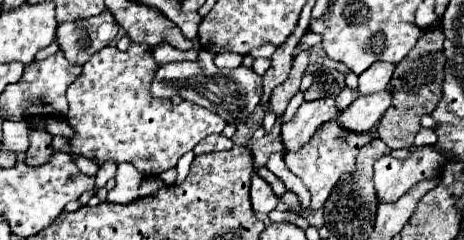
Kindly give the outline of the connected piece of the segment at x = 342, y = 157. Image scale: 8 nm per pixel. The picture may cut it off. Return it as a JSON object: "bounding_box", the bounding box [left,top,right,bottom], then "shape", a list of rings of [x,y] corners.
{"bounding_box":[285,122,373,210],"shape":[[[325,122],[325,126],[321,126],[317,130],[317,134],[299,152],[285,154],[285,162],[287,162],[289,170],[293,174],[297,174],[311,192],[311,210],[323,208],[337,178],[341,178],[341,174],[345,174],[345,172],[347,174],[353,172],[353,162],[355,162],[359,150],[369,142],[369,138],[373,138],[373,134],[349,134],[347,130],[341,130],[339,124]]]}

